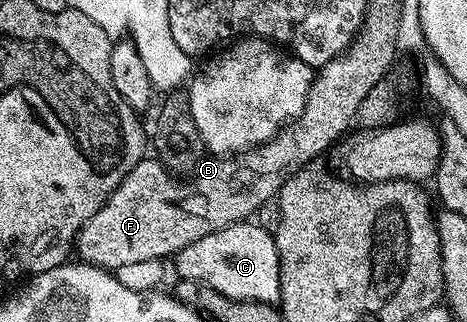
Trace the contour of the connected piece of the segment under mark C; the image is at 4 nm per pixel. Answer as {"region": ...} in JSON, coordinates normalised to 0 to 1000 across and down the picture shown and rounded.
{"region":[[[499,689],[400,758],[377,783],[375,807],[383,860],[448,888],[480,922],[518,938],[602,935],[602,854],[582,752],[559,717],[535,711],[531,693]]]}

